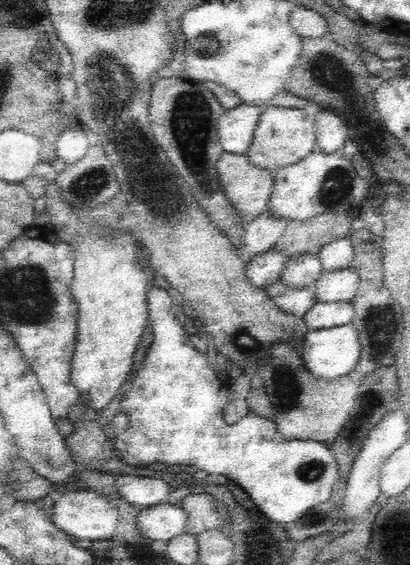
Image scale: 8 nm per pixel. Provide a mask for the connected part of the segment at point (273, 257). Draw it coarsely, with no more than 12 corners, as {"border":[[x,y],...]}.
{"border":[[274,249],[253,256],[248,281],[261,289],[278,282],[287,258]]}

